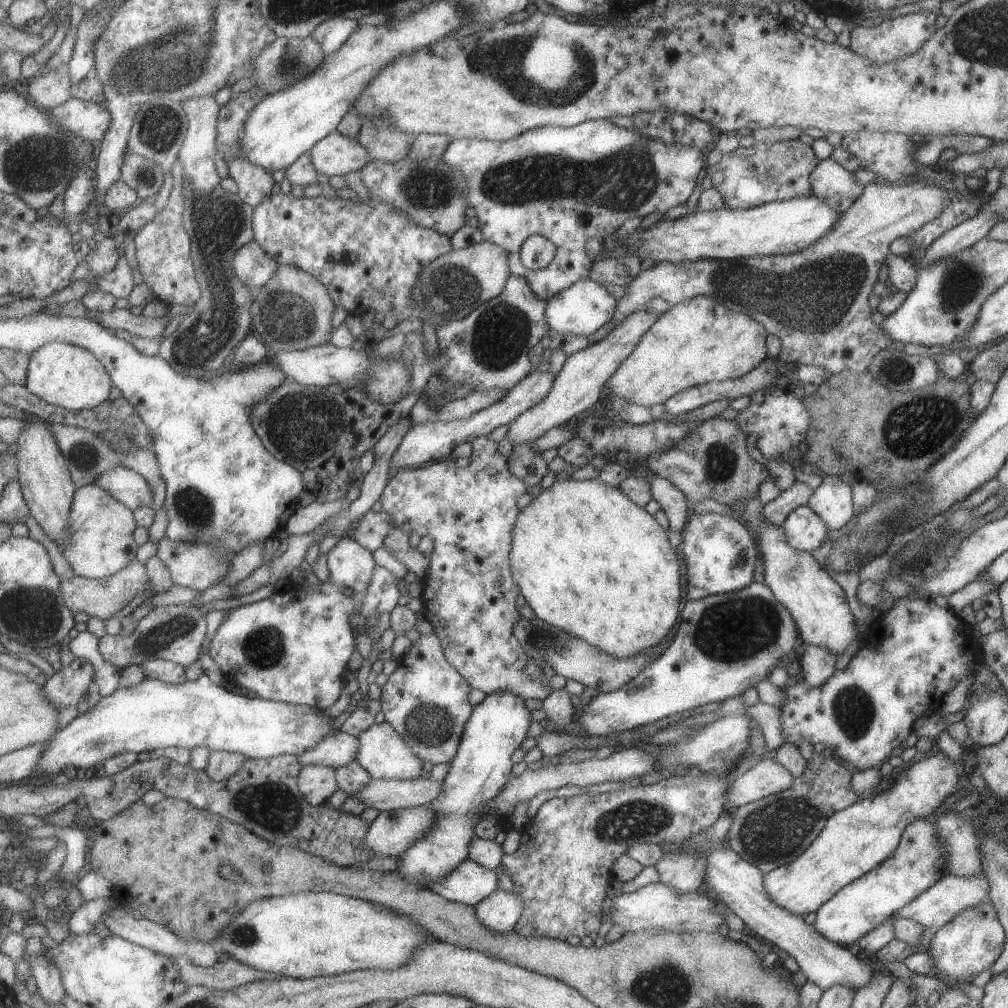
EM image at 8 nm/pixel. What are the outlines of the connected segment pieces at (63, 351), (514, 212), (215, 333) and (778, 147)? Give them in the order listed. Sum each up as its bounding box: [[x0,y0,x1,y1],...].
[[27,341,115,412],[443,120,705,301],[161,178,257,378],[705,139,820,209]]

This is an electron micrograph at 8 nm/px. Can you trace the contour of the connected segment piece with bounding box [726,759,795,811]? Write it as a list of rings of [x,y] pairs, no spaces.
[[[776,759],[758,760],[730,784],[726,807],[733,811],[767,796],[780,794],[792,786],[794,777]]]

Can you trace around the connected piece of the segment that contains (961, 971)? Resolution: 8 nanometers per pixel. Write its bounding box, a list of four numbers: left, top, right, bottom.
[928,900,1005,985]

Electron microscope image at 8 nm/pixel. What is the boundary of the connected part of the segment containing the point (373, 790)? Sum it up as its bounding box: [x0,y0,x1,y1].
[359,779,446,813]

